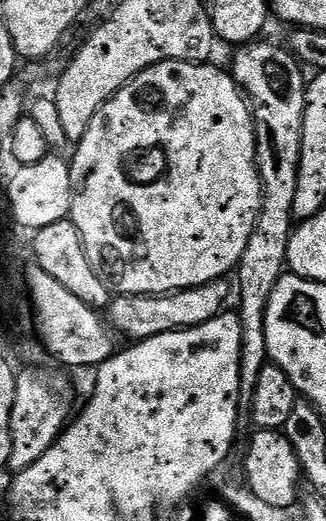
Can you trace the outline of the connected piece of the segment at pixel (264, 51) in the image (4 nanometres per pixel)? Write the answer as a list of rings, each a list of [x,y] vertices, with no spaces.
[[[256,39],[242,46],[229,66],[236,85],[249,98],[251,116],[255,119],[255,162],[263,184],[263,206],[253,235],[249,235],[249,247],[241,255],[237,276],[237,312],[241,323],[241,391],[240,410],[250,410],[253,391],[257,391],[257,379],[269,364],[265,339],[265,315],[269,307],[269,295],[273,287],[285,275],[287,252],[291,230],[296,224],[293,215],[293,199],[297,195],[299,164],[303,150],[303,116],[307,106],[308,78],[303,78],[304,66],[290,48],[274,45],[271,41]]]

